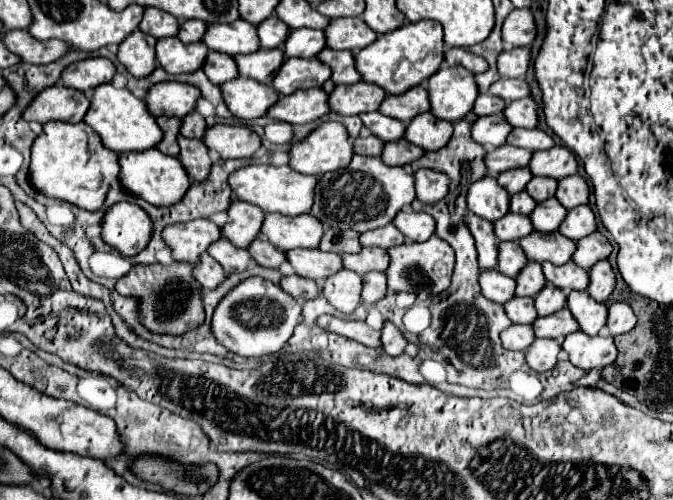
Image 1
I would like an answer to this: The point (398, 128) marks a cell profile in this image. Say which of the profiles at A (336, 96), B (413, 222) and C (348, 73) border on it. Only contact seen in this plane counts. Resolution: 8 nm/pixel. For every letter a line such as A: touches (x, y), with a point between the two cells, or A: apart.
A: touches (368, 111)
B: apart
C: apart

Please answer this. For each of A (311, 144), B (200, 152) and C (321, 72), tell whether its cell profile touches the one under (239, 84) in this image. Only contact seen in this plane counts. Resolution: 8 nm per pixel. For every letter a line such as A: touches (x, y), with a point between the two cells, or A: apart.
A: apart
B: apart
C: touches (274, 89)

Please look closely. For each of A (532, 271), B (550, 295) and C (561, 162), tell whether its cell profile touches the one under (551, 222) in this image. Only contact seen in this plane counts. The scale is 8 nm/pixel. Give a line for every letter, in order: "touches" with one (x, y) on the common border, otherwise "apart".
A: apart
B: apart
C: apart

